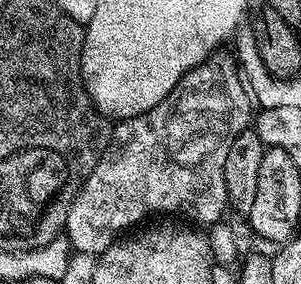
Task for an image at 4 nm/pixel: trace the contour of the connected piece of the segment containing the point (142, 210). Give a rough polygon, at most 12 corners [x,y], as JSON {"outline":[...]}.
{"outline":[[216,53],[114,124],[67,212],[102,255],[154,211],[212,225],[253,103]]}

